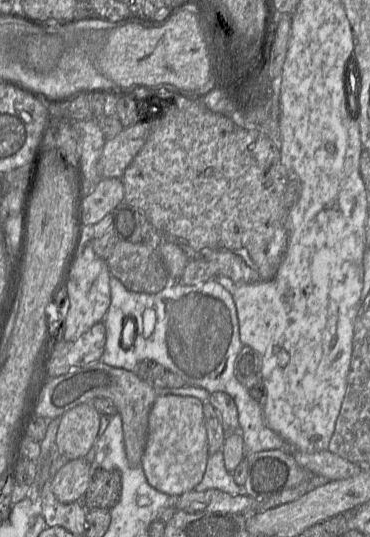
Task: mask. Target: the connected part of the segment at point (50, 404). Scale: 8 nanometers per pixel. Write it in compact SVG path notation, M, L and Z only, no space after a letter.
M98 361L50 378L40 394L35 414L46 420L52 420L61 418L72 408L90 403L95 398L111 400L122 417L125 452L129 464L139 467L147 442L149 413L158 396L156 386L144 381L135 372Z

